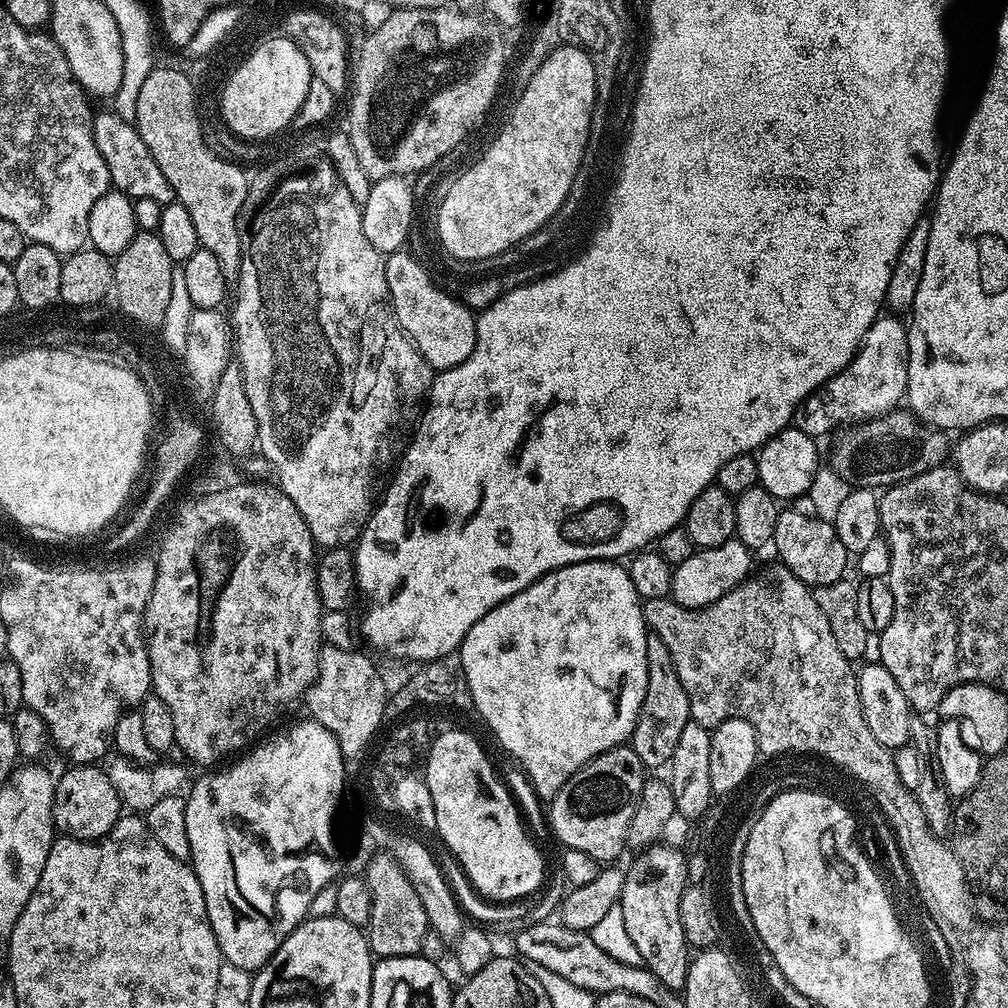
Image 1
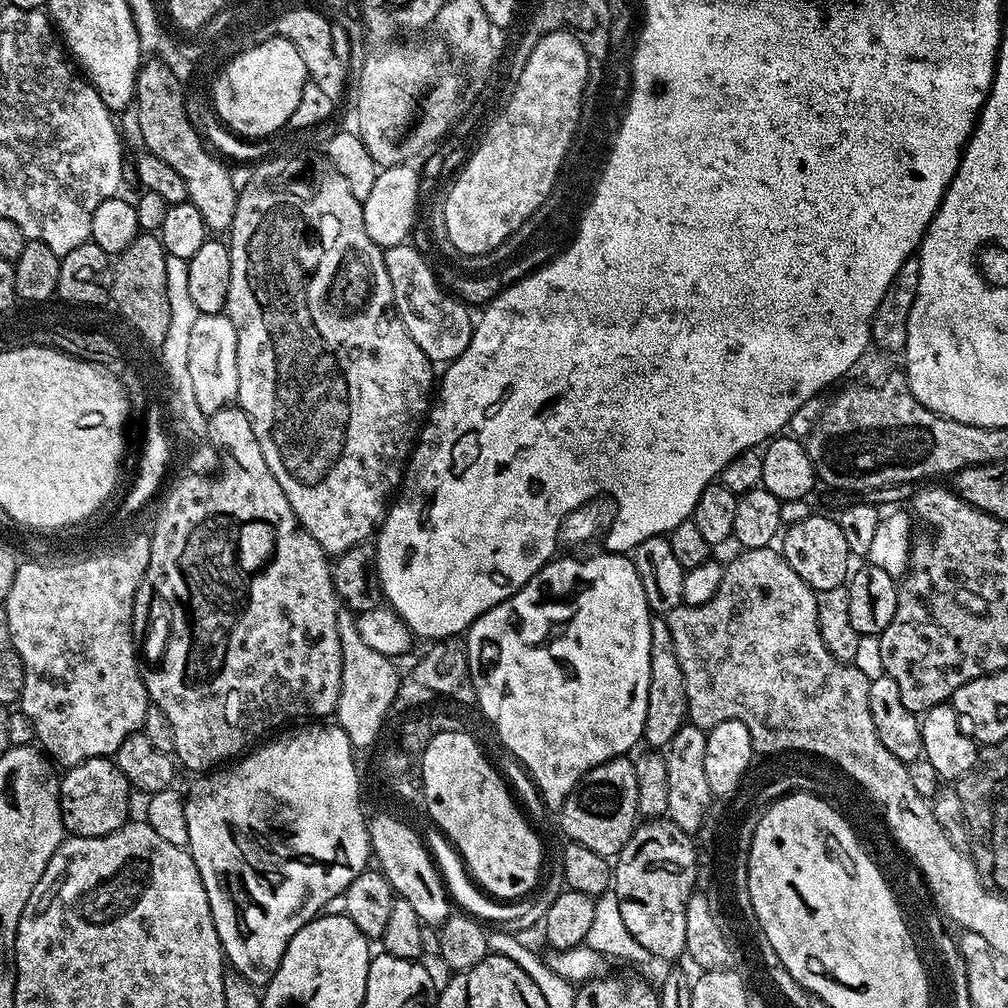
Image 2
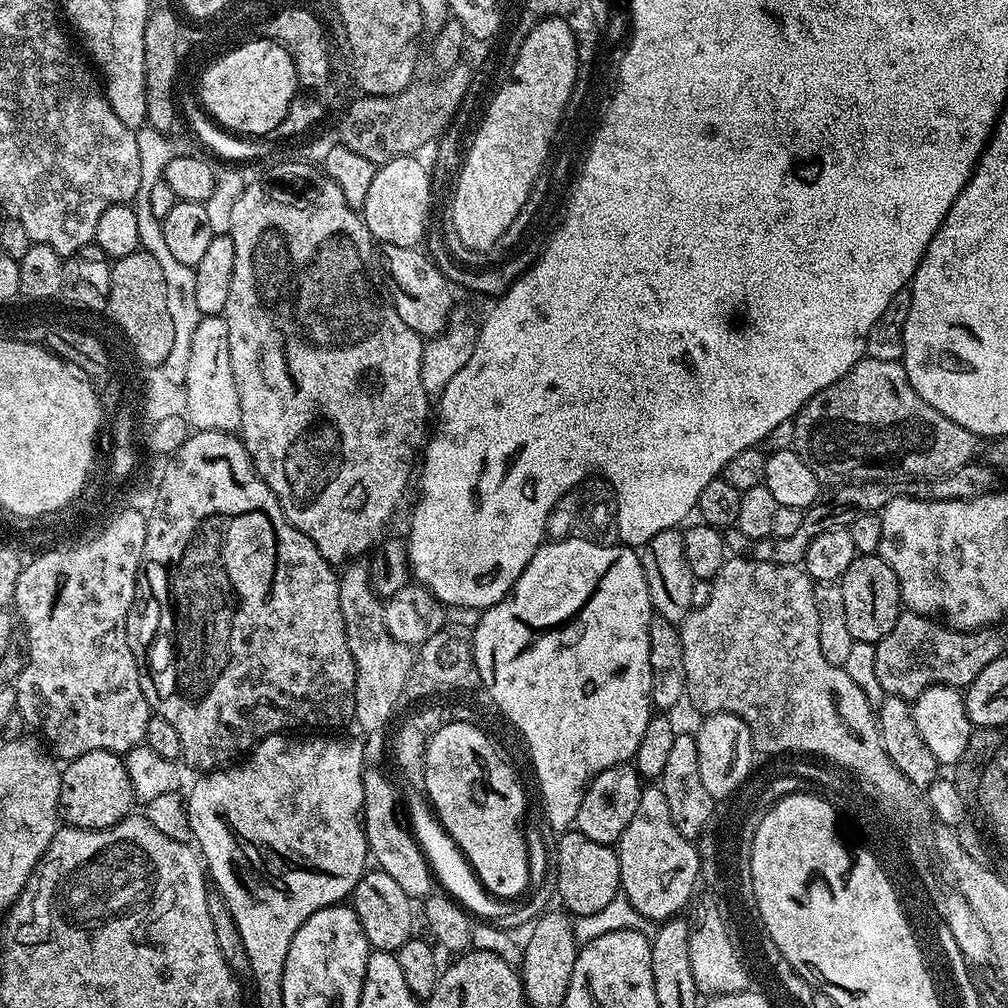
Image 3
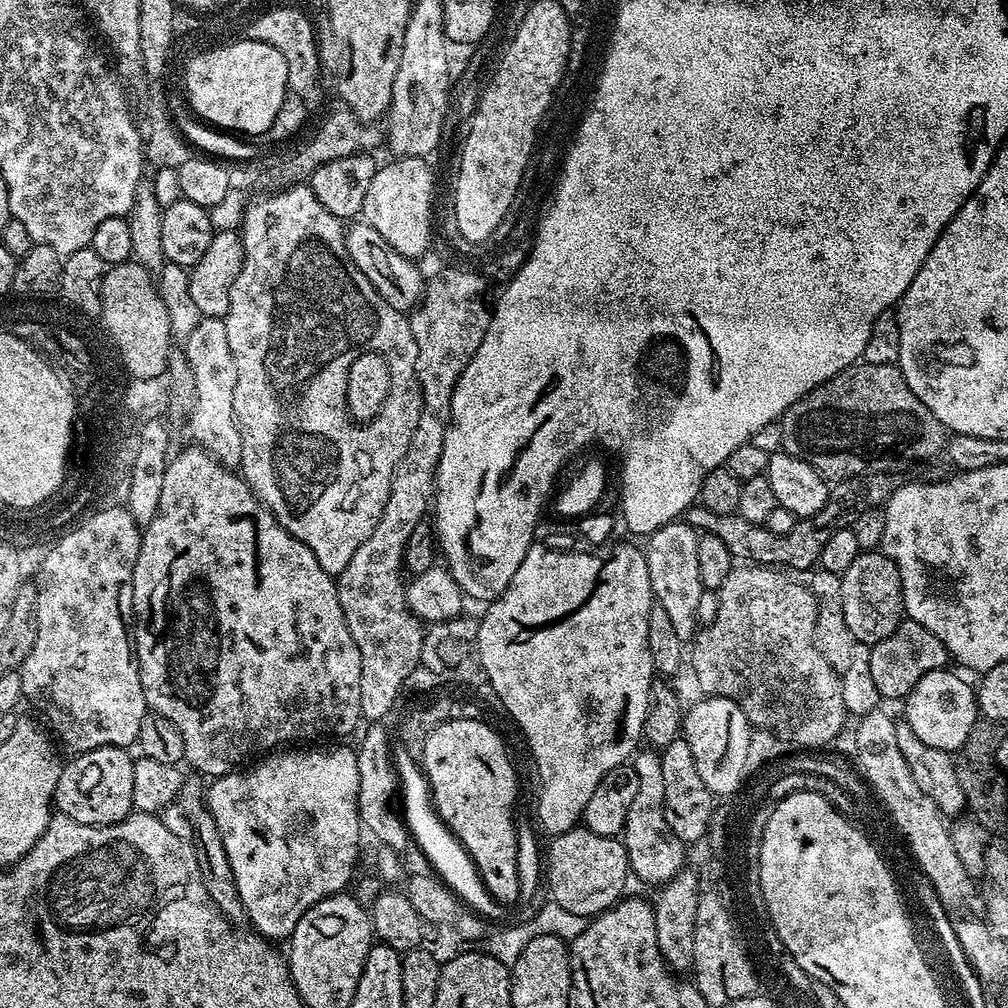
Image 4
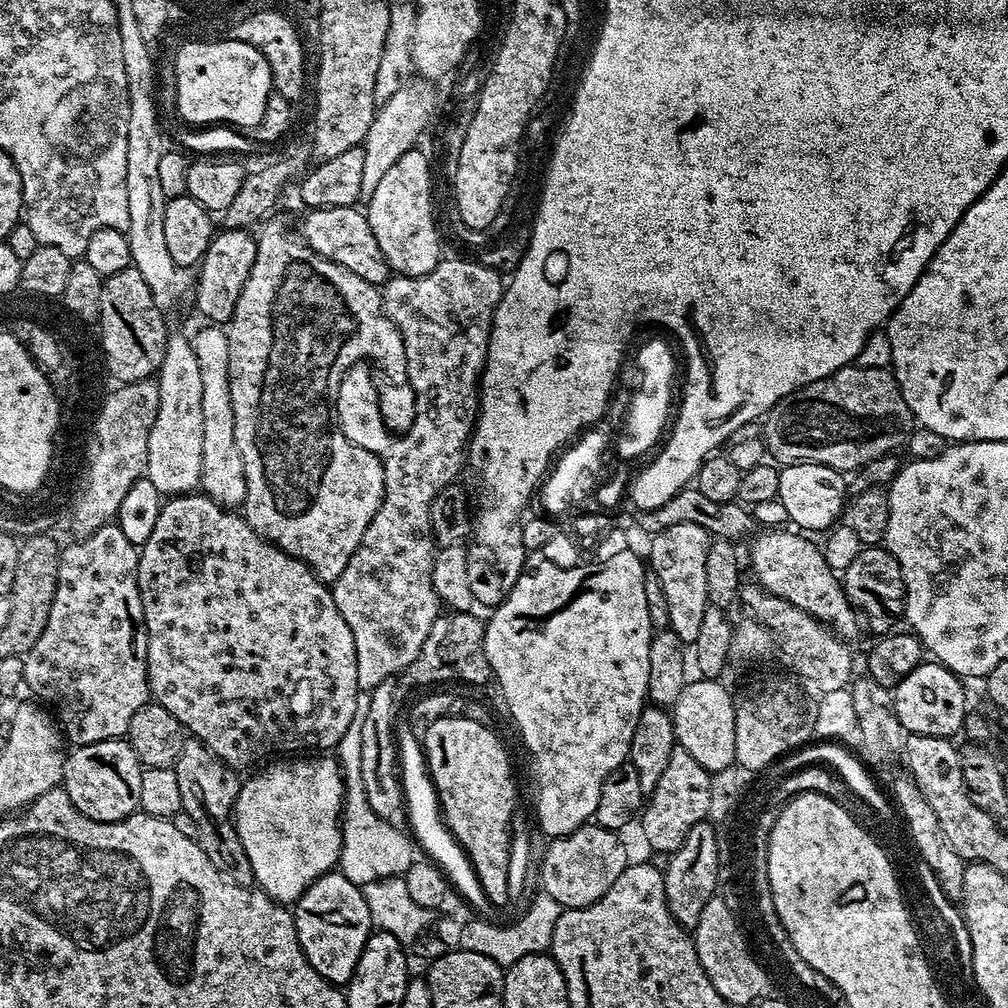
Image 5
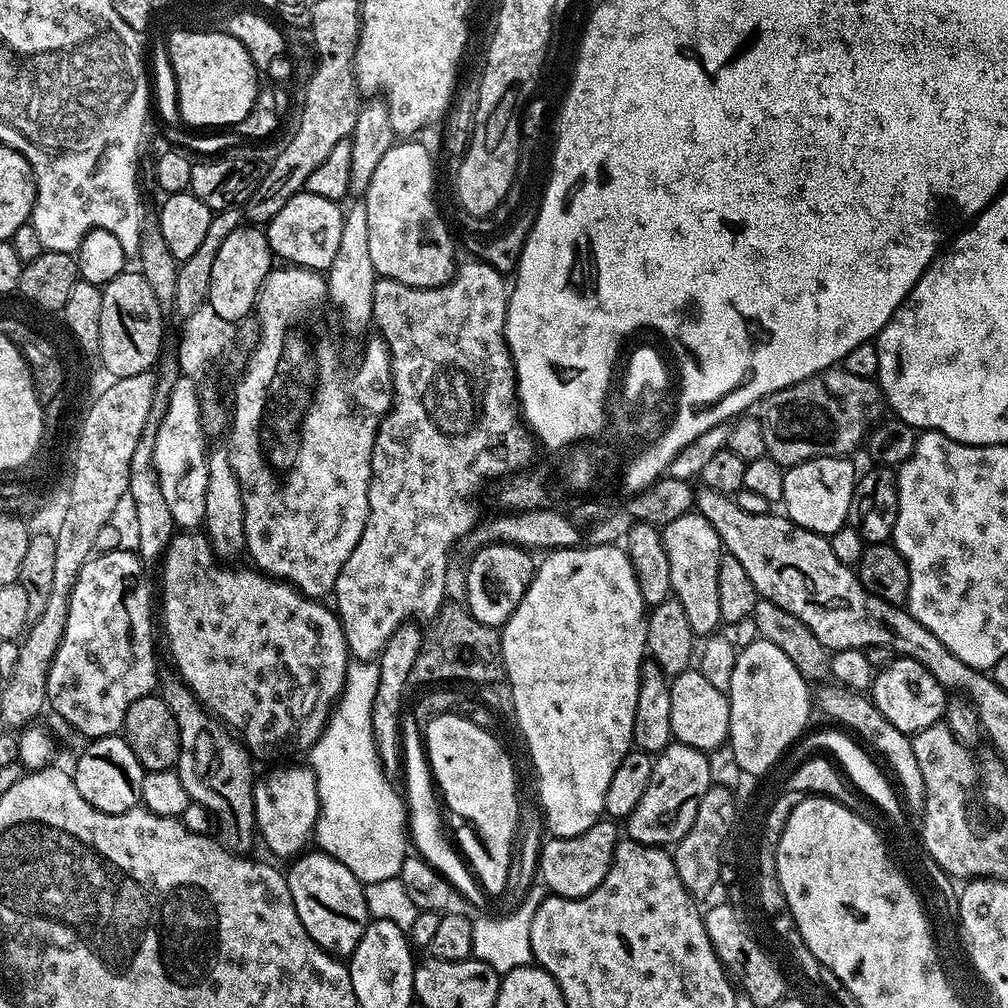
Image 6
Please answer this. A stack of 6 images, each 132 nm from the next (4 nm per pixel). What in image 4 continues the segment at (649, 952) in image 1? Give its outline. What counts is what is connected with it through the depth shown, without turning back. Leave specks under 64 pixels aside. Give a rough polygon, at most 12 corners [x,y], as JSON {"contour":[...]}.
{"contour":[[660,752],[630,761],[638,791],[622,839],[631,875],[663,886],[685,867],[666,822]]}

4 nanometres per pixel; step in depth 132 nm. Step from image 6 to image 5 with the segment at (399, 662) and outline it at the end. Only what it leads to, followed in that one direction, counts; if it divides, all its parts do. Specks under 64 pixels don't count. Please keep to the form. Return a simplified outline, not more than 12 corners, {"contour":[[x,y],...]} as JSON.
{"contour":[[392,680],[371,689],[362,722],[362,786],[370,810],[395,817],[398,775]]}

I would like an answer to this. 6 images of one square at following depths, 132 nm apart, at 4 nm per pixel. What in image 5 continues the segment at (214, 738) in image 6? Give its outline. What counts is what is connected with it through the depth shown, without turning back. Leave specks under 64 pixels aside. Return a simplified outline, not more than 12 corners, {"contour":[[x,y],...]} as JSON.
{"contour":[[185,738],[174,767],[200,849],[251,885],[234,823],[241,777]]}

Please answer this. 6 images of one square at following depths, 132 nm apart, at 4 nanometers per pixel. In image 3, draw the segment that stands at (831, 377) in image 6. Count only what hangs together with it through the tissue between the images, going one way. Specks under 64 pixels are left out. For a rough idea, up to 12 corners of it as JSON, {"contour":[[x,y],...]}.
{"contour":[[859,360],[794,417],[821,485],[945,476],[978,437],[903,363]]}

